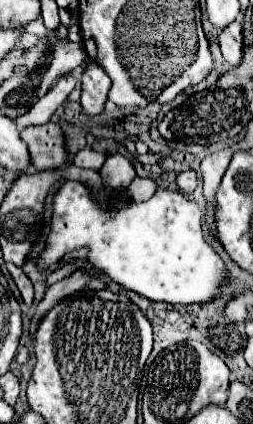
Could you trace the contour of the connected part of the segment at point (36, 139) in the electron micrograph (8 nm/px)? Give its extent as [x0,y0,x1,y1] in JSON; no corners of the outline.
[21,121,65,171]

